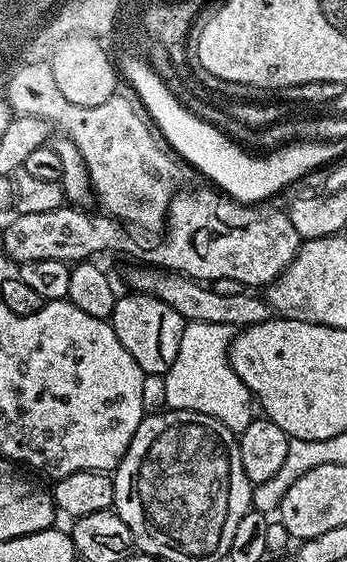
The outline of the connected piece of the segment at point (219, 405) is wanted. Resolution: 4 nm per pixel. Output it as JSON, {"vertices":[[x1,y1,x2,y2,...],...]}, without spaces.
{"vertices":[[187,322,181,332,181,345,177,348,177,360,163,375,165,380,166,409,201,412,201,416,213,416,225,428,239,435,245,432,257,410,249,388,233,372,227,350,235,339,236,331,225,324]]}

